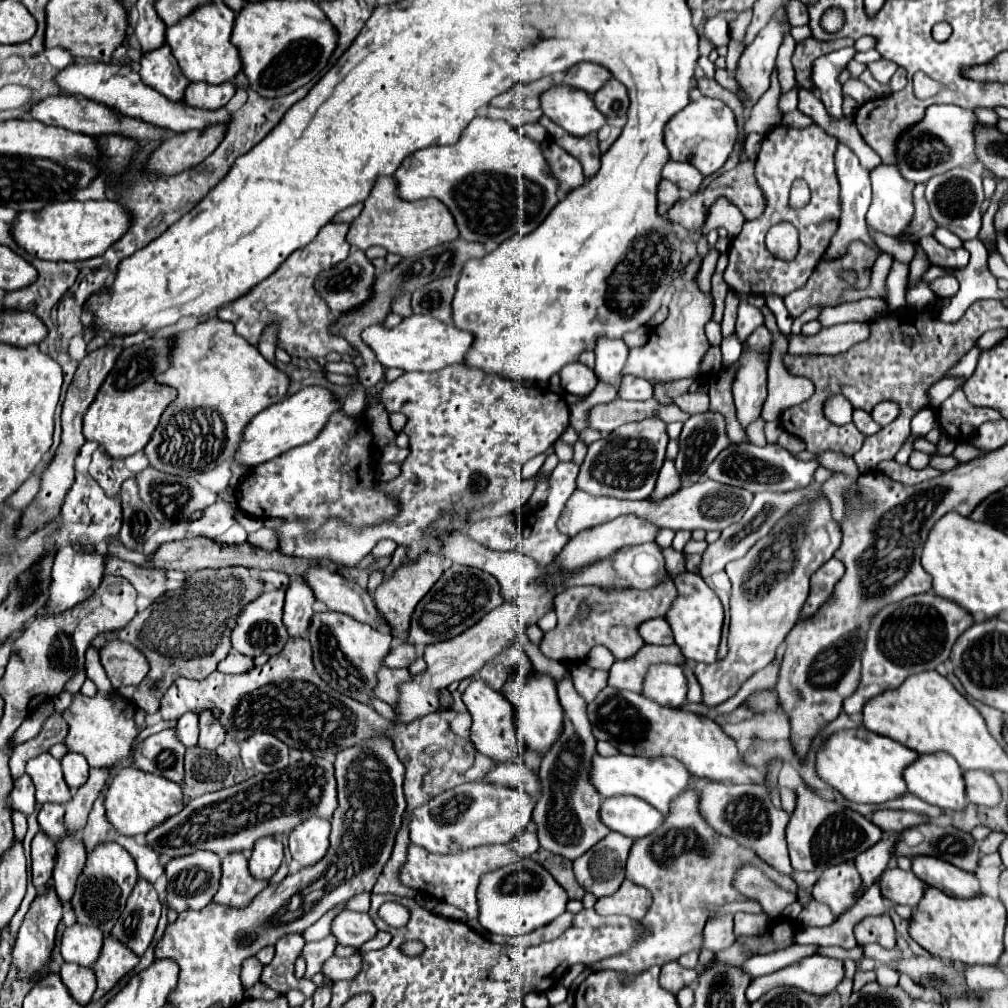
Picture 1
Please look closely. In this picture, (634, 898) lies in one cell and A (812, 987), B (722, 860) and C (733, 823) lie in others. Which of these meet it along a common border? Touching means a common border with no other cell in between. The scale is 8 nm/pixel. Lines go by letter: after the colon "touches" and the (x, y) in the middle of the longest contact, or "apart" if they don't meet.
A: apart
B: touches (647, 892)
C: apart

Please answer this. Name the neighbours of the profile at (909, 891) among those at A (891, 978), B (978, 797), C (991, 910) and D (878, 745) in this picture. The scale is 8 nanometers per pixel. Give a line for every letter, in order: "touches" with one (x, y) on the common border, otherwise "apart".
A: apart
B: apart
C: touches (921, 897)
D: apart

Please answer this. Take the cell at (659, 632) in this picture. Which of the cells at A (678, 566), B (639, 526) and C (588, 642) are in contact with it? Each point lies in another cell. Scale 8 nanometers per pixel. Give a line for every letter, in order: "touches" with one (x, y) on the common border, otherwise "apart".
A: apart
B: apart
C: touches (644, 621)

